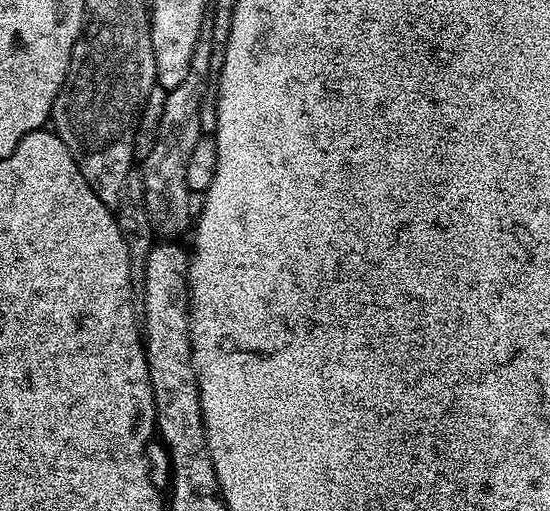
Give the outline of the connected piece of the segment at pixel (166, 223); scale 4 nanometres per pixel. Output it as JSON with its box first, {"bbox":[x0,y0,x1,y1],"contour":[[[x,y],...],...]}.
{"bbox":[143,26,211,238],"contour":[[[204,26],[199,35],[197,46],[193,50],[193,62],[189,66],[189,74],[185,74],[185,82],[181,86],[170,89],[165,98],[165,110],[161,114],[159,129],[153,142],[153,150],[149,150],[143,168],[143,204],[147,207],[147,216],[151,219],[151,228],[159,238],[179,238],[183,231],[193,224],[191,212],[192,193],[187,190],[185,182],[185,166],[189,166],[189,154],[193,154],[193,146],[197,146],[200,138],[200,109],[206,94],[207,80],[210,78],[211,28]]]}

